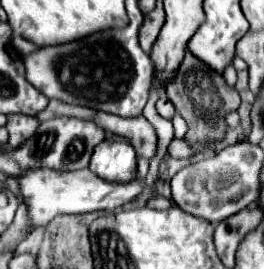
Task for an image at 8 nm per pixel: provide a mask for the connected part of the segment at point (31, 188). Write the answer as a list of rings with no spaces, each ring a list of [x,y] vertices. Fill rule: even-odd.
[[[40,169],[40,171],[28,171],[28,175],[22,175],[16,181],[18,181],[26,211],[28,211],[28,221],[30,221],[28,231],[36,229],[36,227],[46,227],[58,215],[82,215],[82,213],[92,213],[92,211],[118,209],[124,203],[128,203],[130,199],[134,199],[142,189],[142,185],[138,181],[130,181],[126,185],[102,181],[90,169],[84,169],[84,171]]]

